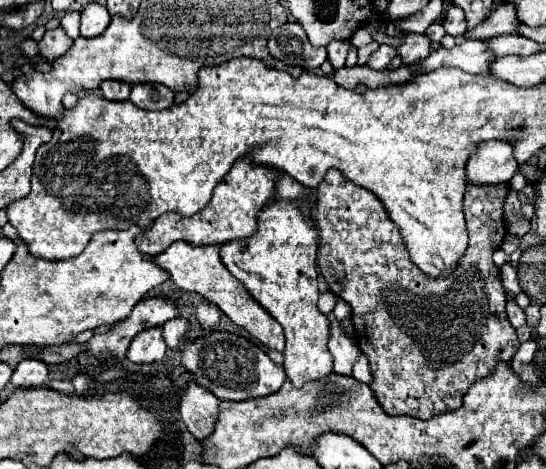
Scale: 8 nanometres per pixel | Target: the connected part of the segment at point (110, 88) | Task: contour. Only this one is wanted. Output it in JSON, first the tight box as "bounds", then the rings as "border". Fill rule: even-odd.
{"bounds":[101,81,131,101],"border":[[[105,81],[101,83],[101,91],[103,97],[109,101],[127,101],[129,93],[131,93],[131,85],[125,81]]]}

